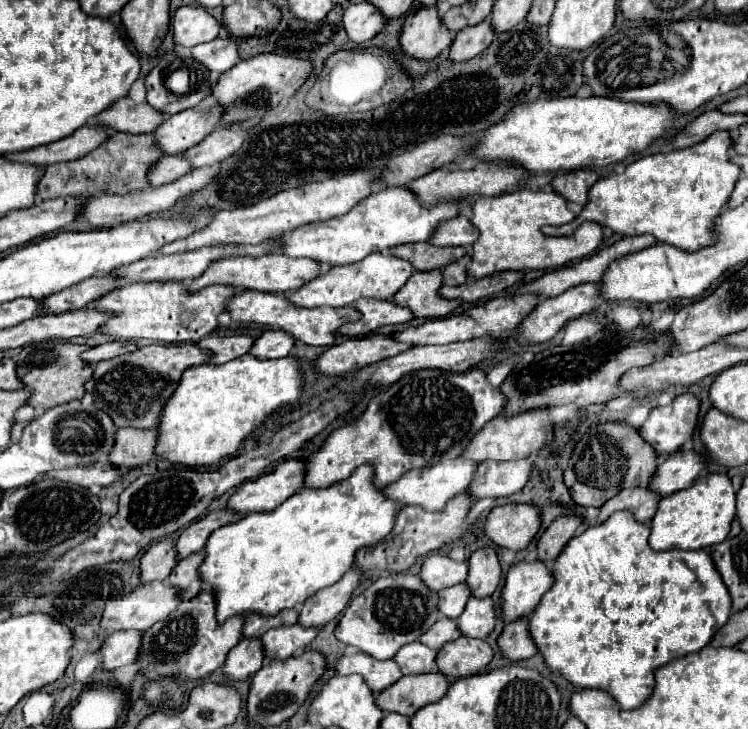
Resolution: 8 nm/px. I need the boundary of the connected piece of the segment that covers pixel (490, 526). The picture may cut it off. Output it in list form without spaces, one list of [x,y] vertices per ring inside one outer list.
[[[508,504],[496,506],[486,520],[484,534],[494,542],[494,546],[524,550],[540,528],[540,514],[536,506],[528,504]]]

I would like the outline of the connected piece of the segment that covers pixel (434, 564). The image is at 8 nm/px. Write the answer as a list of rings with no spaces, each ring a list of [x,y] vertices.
[[[430,554],[424,558],[420,568],[420,580],[428,590],[440,592],[444,588],[462,584],[468,574],[466,562],[454,562],[444,554]]]

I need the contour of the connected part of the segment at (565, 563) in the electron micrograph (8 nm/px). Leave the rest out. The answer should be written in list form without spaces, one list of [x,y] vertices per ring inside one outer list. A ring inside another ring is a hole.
[[[616,512],[604,524],[586,528],[580,536],[574,536],[564,546],[564,550],[560,552],[560,556],[556,558],[556,562],[552,566],[552,576],[554,576],[552,588],[542,596],[538,608],[534,610],[534,614],[528,620],[530,638],[538,646],[538,652],[544,656],[544,662],[552,672],[558,672],[562,678],[566,678],[576,688],[600,688],[600,690],[608,692],[616,700],[618,708],[622,708],[622,710],[634,710],[650,698],[650,694],[654,690],[654,670],[656,668],[660,668],[666,662],[680,658],[684,654],[702,650],[712,640],[716,630],[726,624],[728,614],[730,614],[730,606],[732,606],[732,600],[728,600],[728,590],[724,588],[724,582],[720,580],[720,574],[712,564],[712,558],[708,556],[706,550],[694,550],[694,552],[664,550],[664,552],[656,552],[648,546],[648,536],[650,536],[650,528],[636,522],[628,512]]]

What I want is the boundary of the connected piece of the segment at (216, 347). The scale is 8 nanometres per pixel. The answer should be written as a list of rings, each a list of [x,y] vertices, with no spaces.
[[[210,334],[206,338],[202,338],[200,342],[196,342],[196,346],[212,350],[214,356],[210,362],[214,364],[224,364],[230,362],[242,354],[246,354],[254,344],[254,338],[248,334],[234,334],[234,336],[218,336],[218,334]]]

